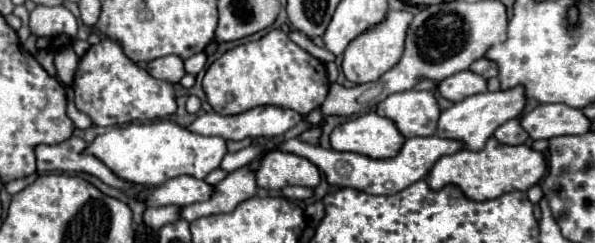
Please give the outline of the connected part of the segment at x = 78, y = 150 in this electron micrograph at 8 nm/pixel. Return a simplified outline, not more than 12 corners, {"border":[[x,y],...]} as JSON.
{"border":[[71,137],[39,145],[37,171],[83,171],[127,191],[105,163],[85,153],[87,143]]}

